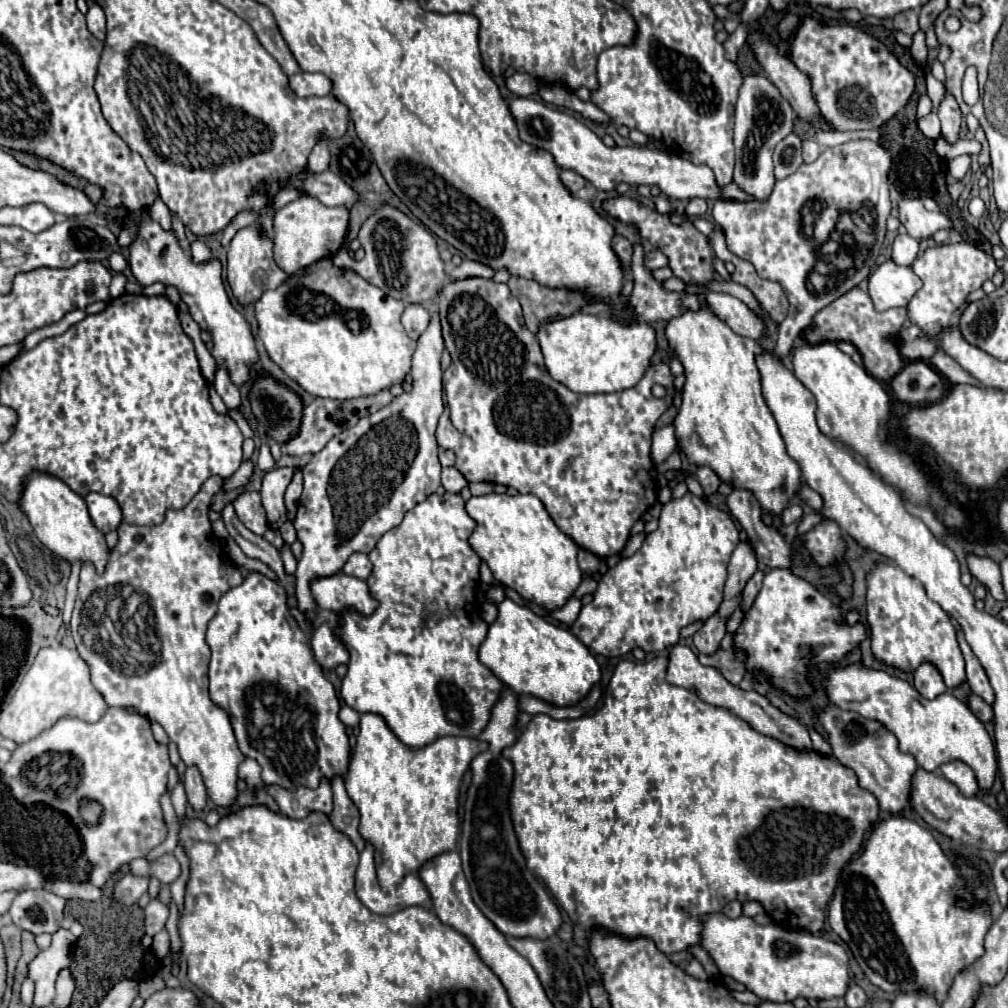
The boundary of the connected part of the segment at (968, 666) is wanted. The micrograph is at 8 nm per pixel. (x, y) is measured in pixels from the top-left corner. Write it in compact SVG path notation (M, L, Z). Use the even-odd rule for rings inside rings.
M961 630L957 632L957 640L959 640L959 648L963 652L963 658L965 658L965 674L967 674L967 684L971 688L971 692L981 696L987 704L991 704L995 700L995 694L993 694L991 684L989 684L989 678L987 678L983 666L979 664L977 656L973 656L973 650L965 642Z

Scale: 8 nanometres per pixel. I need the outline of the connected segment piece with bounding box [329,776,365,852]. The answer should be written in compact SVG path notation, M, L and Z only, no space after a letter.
M333 776L331 780L333 786L333 812L329 816L331 824L345 834L355 848L361 852L365 848L365 840L361 840L357 826L359 826L359 812L355 808L355 804L349 800L349 796L345 796L345 782L343 776Z

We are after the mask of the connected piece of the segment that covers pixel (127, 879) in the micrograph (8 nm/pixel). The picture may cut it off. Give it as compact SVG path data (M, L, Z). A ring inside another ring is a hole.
M125 874L125 876L115 884L115 890L113 890L111 898L113 898L113 902L131 906L131 904L135 904L135 902L147 892L147 886L149 886L149 880L147 880L147 878L133 876L133 874Z

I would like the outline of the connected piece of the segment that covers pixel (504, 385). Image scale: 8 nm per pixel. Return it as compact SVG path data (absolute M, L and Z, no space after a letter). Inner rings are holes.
M467 278L467 280L449 282L441 288L437 302L439 302L439 318L441 318L441 326L443 326L443 340L445 340L447 350L451 352L451 366L443 372L443 398L445 398L445 404L449 408L449 418L443 418L437 426L439 446L455 452L455 456L457 456L455 468L467 478L467 482L493 482L493 484L503 484L503 486L515 488L519 494L535 494L543 502L543 506L547 508L547 512L553 518L553 522L557 524L557 528L563 534L567 534L571 540L575 540L581 548L593 552L599 558L619 554L623 550L625 542L631 536L633 524L643 516L643 512L647 508L651 508L657 502L657 494L659 494L657 492L659 490L657 468L655 468L649 454L651 454L651 434L655 430L655 422L659 420L659 416L673 402L673 374L671 374L669 364L661 362L657 366L649 366L645 376L639 380L639 384L635 384L633 388L621 390L621 392L613 392L613 394L575 394L567 386L559 384L557 380L553 380L549 376L549 372L543 364L543 354L541 354L537 336L525 328L519 300L511 296L507 284L497 284L497 282L485 280L485 278ZM653 384L665 386L667 396L665 398L655 398L651 394Z

